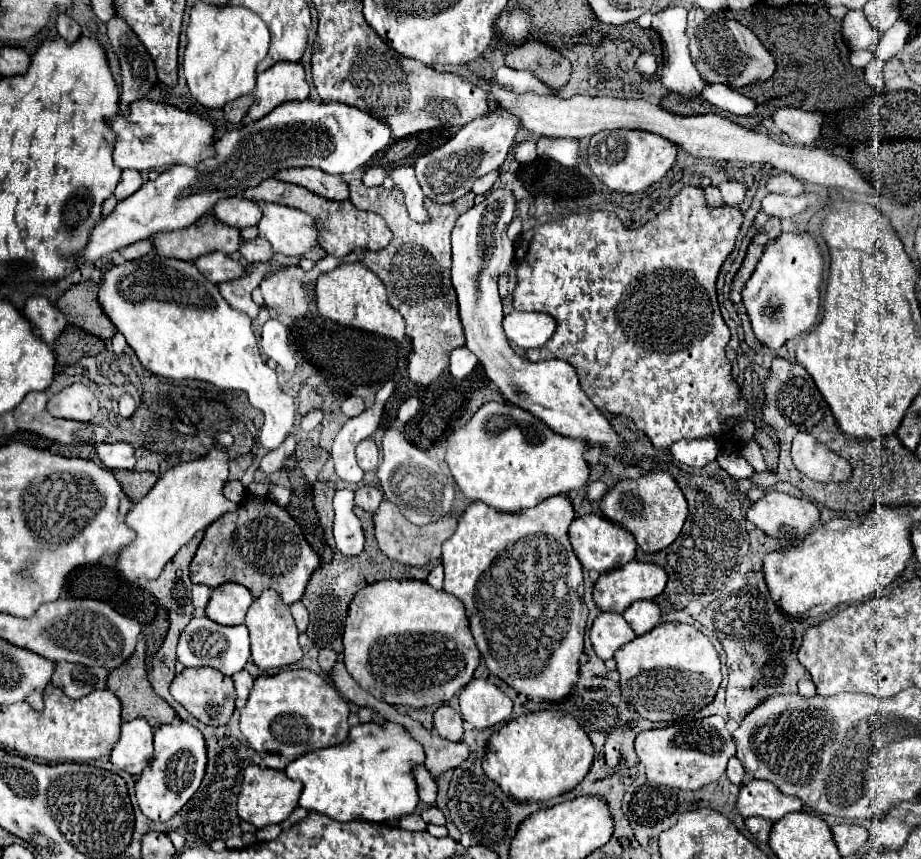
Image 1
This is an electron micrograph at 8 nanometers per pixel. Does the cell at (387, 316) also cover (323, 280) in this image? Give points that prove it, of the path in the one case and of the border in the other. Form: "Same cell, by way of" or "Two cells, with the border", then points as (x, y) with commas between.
Same cell, by way of (382, 311), (358, 289)

